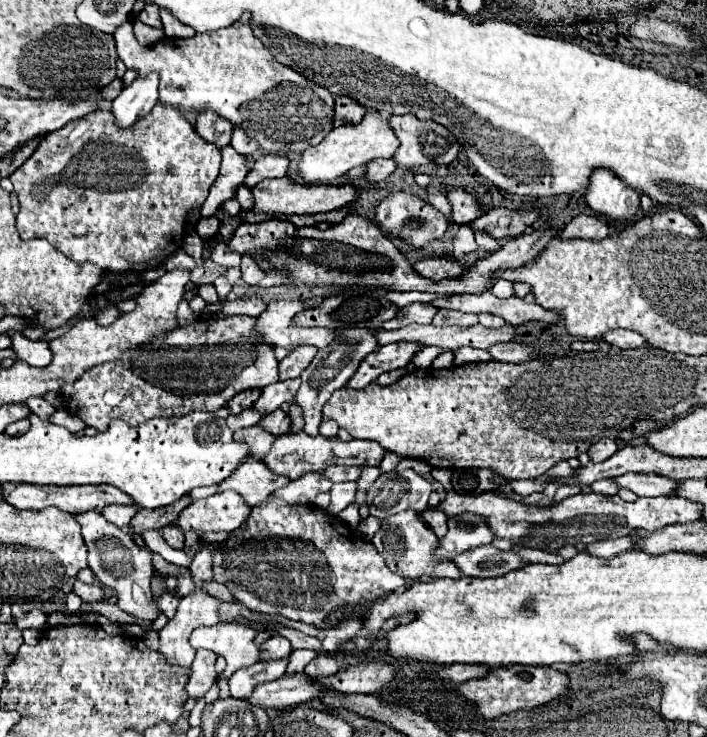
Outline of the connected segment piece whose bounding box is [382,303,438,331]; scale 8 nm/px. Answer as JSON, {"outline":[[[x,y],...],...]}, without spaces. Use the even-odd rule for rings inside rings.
{"outline":[[[410,303],[404,309],[400,309],[392,321],[383,323],[382,328],[389,331],[396,330],[396,327],[412,325],[412,323],[432,323],[436,311],[438,309],[430,303]]]}

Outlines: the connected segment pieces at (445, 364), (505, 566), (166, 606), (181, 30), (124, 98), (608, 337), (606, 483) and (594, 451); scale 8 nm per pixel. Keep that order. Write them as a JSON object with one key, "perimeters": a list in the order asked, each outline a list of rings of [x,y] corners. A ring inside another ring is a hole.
{"perimeters":[[[[449,350],[439,355],[432,362],[432,368],[436,370],[448,369],[453,366],[453,353]]],[[[482,545],[462,553],[456,563],[462,575],[470,577],[502,577],[508,571],[516,571],[524,565],[530,565],[530,561],[522,559],[514,551],[500,551],[492,545]]],[[[164,589],[164,593],[162,593],[160,599],[158,599],[158,607],[162,609],[162,613],[164,613],[168,619],[172,619],[172,617],[174,617],[174,611],[176,611],[176,607],[178,607],[178,599],[176,599],[168,589]]],[[[160,9],[160,17],[164,23],[164,33],[168,37],[192,37],[196,31],[192,27],[186,27],[184,23],[180,23],[174,15],[170,15],[170,11]]],[[[158,73],[136,77],[112,101],[112,113],[120,127],[130,127],[158,103]]],[[[614,329],[608,331],[606,335],[602,335],[602,339],[614,347],[620,349],[636,349],[636,347],[648,347],[648,343],[644,341],[642,335],[634,333],[634,331],[626,331],[626,329]]],[[[602,479],[602,481],[596,481],[596,483],[592,483],[590,485],[590,489],[594,491],[594,493],[602,493],[602,495],[614,495],[614,493],[618,493],[618,485],[614,485],[614,479]]],[[[600,439],[598,443],[590,445],[588,455],[590,455],[590,461],[606,461],[616,451],[618,451],[618,443],[616,441],[612,441],[612,439]]]]}

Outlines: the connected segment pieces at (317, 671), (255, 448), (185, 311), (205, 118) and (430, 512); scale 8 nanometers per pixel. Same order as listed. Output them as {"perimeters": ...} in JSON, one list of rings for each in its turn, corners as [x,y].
{"perimeters":[[[[318,655],[316,659],[312,659],[308,665],[306,665],[306,675],[310,677],[320,677],[320,675],[334,675],[338,673],[340,665],[336,663],[334,657],[328,657],[328,655]]],[[[256,425],[248,427],[248,429],[238,429],[234,433],[234,441],[246,443],[250,447],[250,453],[258,455],[258,457],[264,457],[268,453],[274,439],[276,439],[274,435],[270,435],[268,431],[262,431],[262,427],[256,427]]],[[[182,299],[178,304],[177,309],[177,320],[179,322],[179,325],[180,326],[190,325],[194,323],[194,321],[197,321],[198,319],[199,316],[190,309],[188,301]]],[[[200,111],[196,117],[196,125],[194,125],[196,133],[214,143],[216,147],[226,147],[230,145],[230,137],[232,137],[232,123],[222,119],[220,115],[214,115],[214,111]]],[[[426,509],[422,511],[422,519],[430,525],[430,529],[436,533],[436,537],[442,537],[446,533],[446,513],[438,509]]]]}

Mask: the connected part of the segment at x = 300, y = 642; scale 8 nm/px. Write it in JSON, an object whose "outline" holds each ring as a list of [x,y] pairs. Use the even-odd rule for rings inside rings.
{"outline":[[[288,627],[288,631],[284,631],[282,635],[284,635],[286,639],[290,639],[290,643],[292,643],[294,649],[314,649],[314,651],[318,651],[318,647],[320,647],[320,639],[318,639],[318,637],[302,635],[300,631],[296,631],[296,629],[292,629],[292,627]]]}

